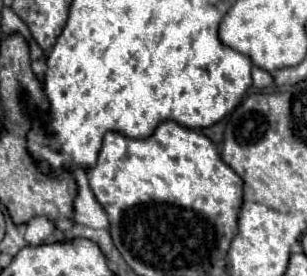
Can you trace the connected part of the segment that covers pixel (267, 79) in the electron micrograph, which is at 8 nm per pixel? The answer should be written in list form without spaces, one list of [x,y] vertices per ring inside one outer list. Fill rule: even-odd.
[[[255,65],[253,67],[253,85],[257,89],[265,89],[265,87],[273,85],[273,75],[269,71],[265,71],[265,69],[261,69],[261,67]]]

